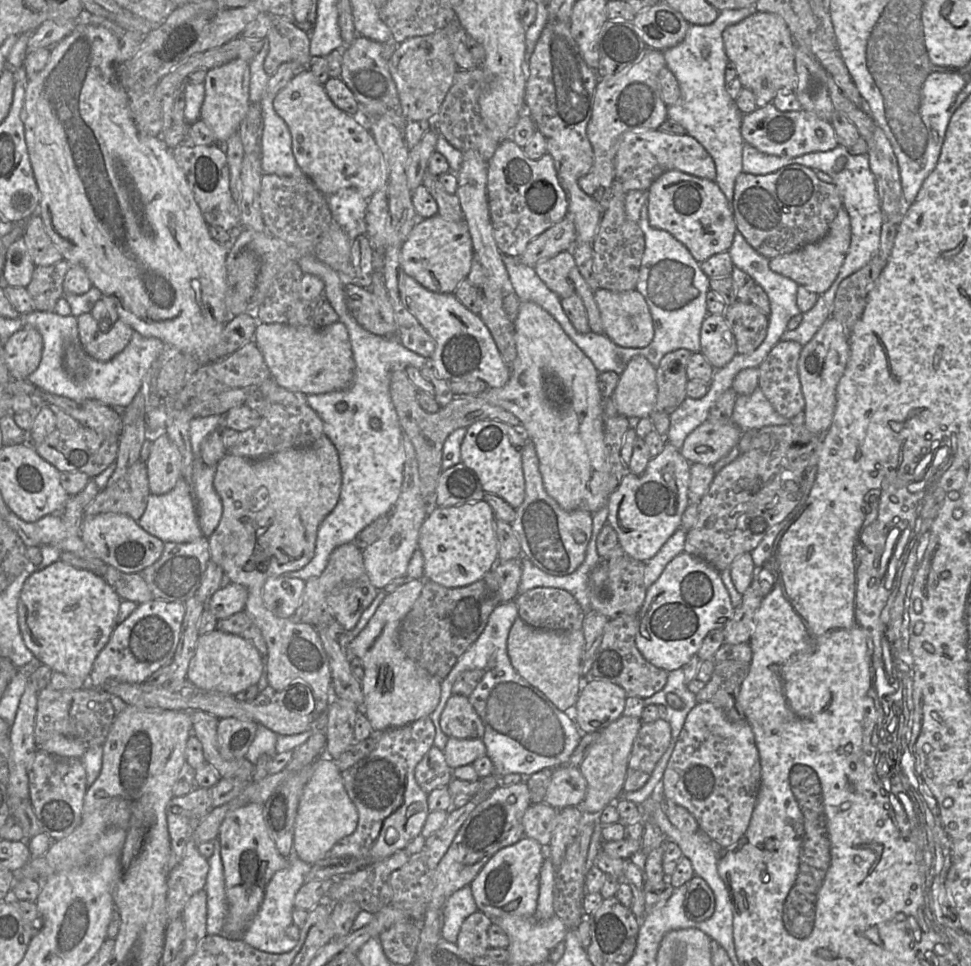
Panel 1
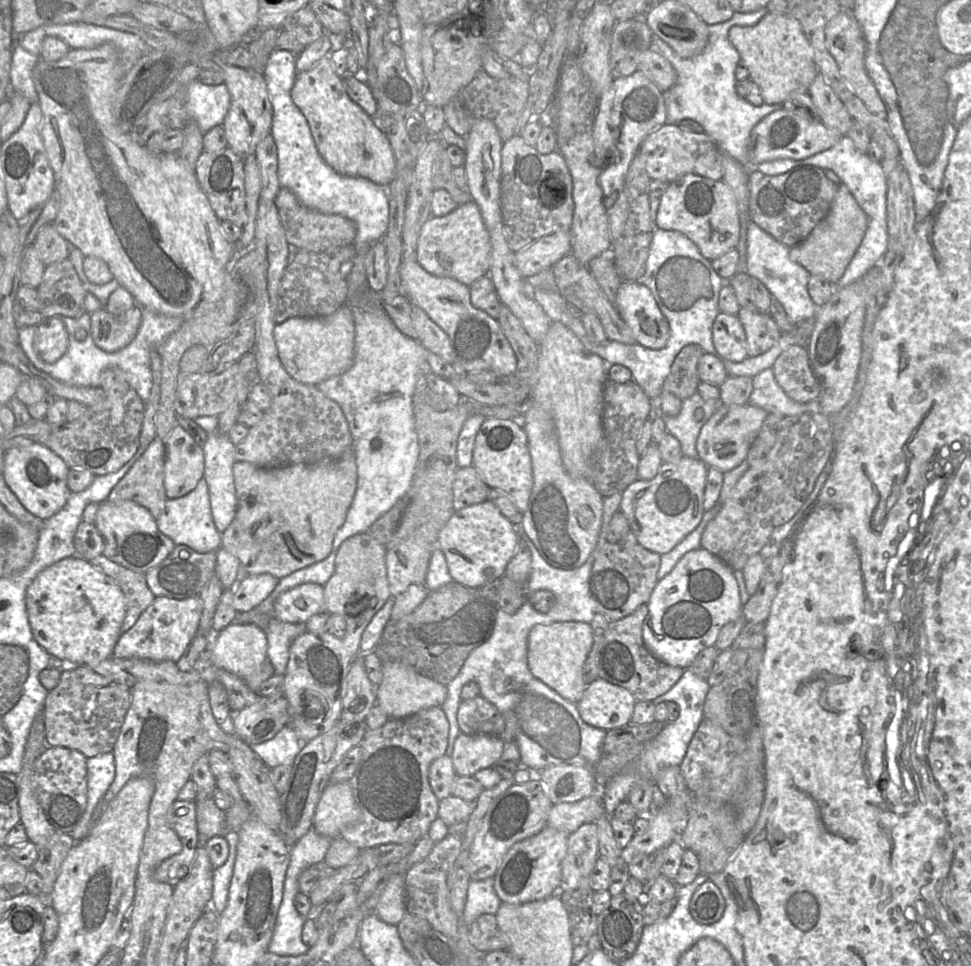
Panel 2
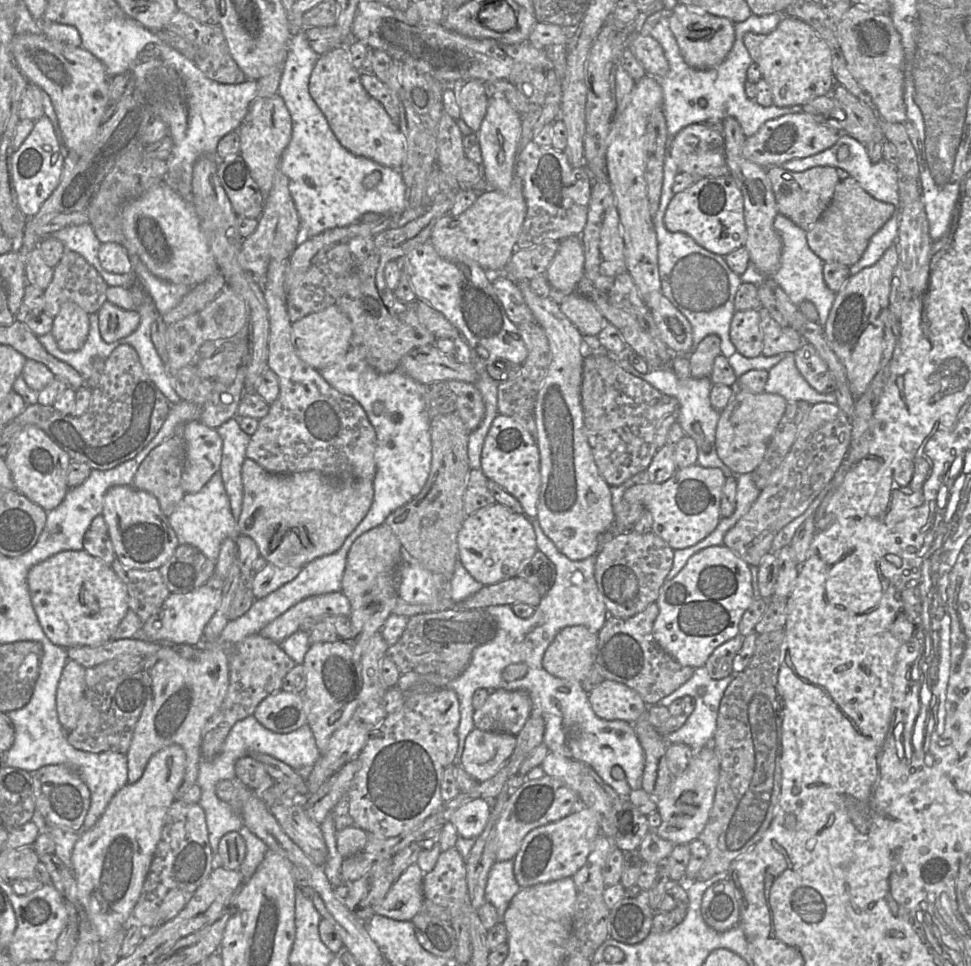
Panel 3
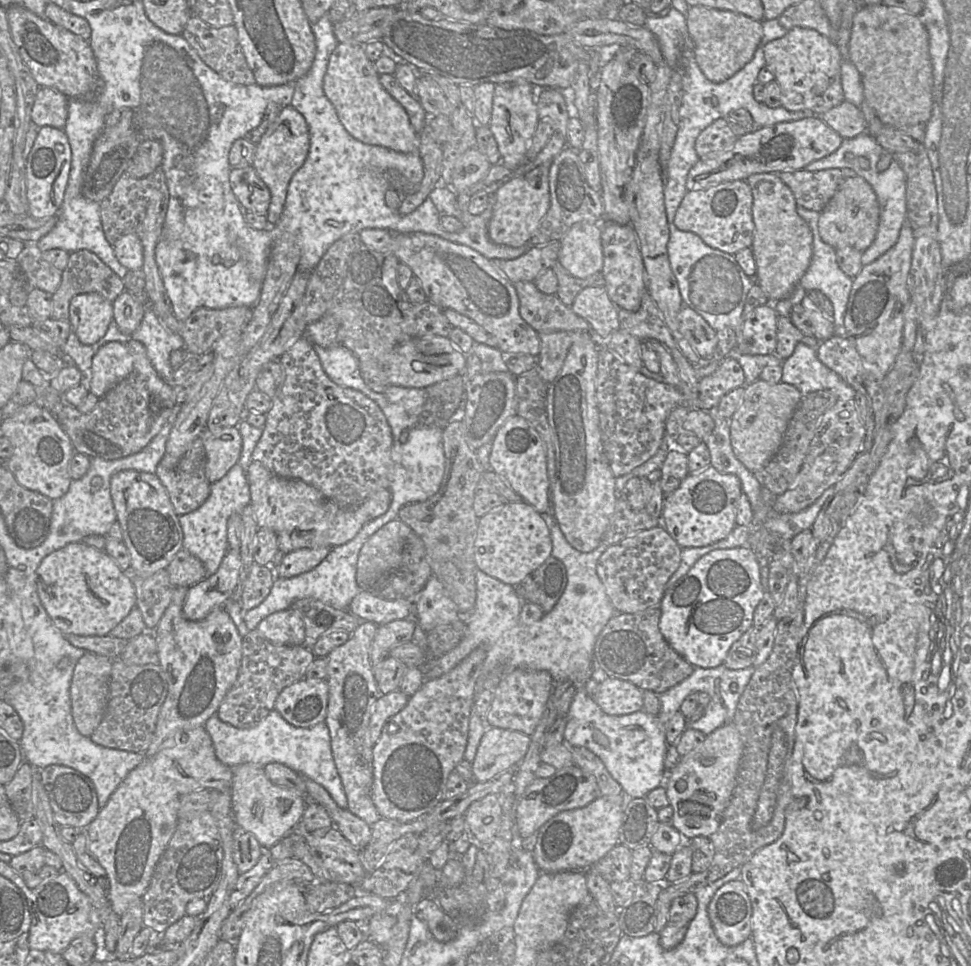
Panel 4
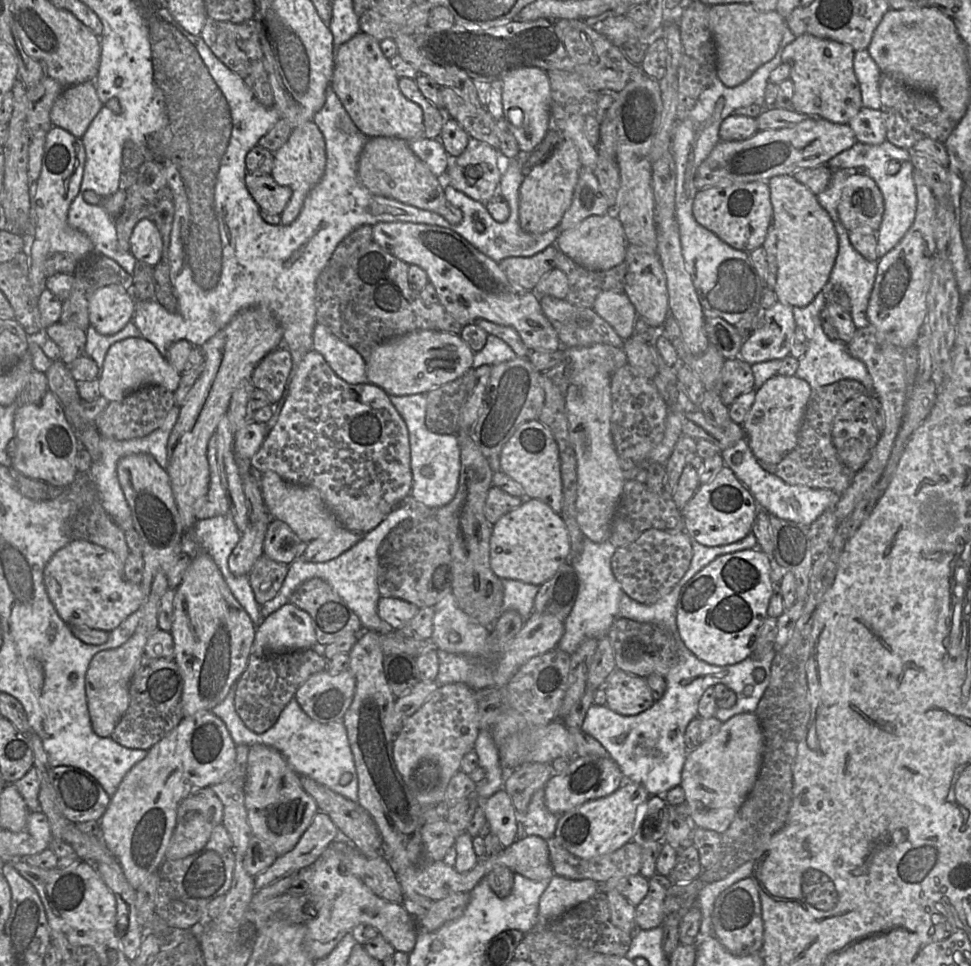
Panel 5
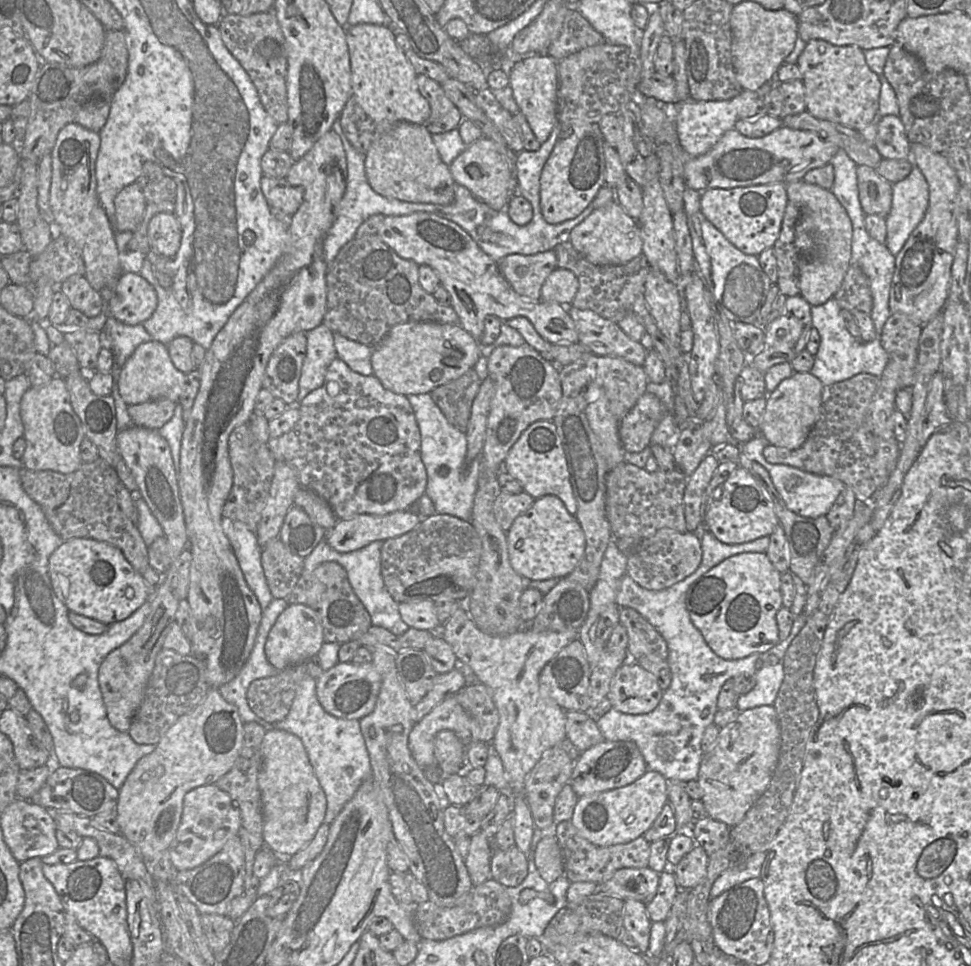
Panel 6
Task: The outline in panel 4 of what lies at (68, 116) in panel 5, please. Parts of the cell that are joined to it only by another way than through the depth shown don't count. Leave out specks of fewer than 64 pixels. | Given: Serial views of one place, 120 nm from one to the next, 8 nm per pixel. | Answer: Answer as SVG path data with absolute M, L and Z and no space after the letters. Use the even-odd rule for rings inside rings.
M40 86L31 112L32 122L38 127L51 126L64 130L69 101L58 90Z

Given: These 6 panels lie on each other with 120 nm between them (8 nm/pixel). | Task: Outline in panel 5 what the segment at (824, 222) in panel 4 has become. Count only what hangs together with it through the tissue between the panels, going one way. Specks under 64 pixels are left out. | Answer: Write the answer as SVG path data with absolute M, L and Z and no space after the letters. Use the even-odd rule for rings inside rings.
M852 174L844 182L837 207L840 222L848 232L857 228L870 228L875 232L880 227L884 212L883 195L875 181L866 174Z

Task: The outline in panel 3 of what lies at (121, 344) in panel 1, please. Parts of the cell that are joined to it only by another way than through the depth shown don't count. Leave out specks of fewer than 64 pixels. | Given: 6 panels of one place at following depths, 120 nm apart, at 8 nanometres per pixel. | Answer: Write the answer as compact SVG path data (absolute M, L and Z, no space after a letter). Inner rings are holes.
M108 301L97 312L99 332L106 343L129 336L140 323L138 309L125 310Z

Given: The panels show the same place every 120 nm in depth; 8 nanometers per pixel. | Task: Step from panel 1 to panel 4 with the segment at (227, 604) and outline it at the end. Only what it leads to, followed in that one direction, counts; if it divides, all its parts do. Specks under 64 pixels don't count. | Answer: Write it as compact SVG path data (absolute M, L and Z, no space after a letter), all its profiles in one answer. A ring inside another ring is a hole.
M333 547L303 548L279 556L274 568L276 578L291 578L319 565Z

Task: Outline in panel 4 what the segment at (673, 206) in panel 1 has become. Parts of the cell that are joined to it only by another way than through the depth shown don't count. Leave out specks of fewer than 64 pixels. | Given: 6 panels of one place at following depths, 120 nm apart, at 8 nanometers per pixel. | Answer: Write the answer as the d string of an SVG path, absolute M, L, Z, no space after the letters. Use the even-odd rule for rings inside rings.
M745 180L723 182L688 191L677 209L674 224L681 231L696 234L706 245L734 255L752 245L755 232L752 206L752 191Z

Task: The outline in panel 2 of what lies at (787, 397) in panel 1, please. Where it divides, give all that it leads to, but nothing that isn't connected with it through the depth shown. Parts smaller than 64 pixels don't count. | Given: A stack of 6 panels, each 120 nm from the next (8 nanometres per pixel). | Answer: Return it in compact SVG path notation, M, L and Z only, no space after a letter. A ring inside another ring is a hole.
M789 346L771 368L777 383L792 400L808 403L819 398L822 387L810 365L806 347Z

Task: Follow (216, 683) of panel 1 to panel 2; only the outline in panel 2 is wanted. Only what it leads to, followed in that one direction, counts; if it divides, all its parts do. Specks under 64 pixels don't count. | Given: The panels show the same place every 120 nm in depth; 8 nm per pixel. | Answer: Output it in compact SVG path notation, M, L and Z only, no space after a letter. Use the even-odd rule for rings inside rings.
M231 623L212 634L202 659L245 681L266 660L267 645L266 633L260 627Z

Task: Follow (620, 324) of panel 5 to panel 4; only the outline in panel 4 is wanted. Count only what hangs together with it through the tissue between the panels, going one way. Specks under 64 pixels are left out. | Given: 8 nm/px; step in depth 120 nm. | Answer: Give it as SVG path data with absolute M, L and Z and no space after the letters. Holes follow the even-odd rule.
M604 286L584 288L570 308L588 322L591 333L598 339L606 339L619 329L619 308L610 300Z

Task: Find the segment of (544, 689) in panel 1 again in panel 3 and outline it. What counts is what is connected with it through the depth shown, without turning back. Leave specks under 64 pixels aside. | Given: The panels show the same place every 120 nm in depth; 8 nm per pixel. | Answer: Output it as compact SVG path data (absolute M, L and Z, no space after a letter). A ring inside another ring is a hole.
M583 625L561 630L547 648L542 667L551 675L583 682L597 657L598 634Z

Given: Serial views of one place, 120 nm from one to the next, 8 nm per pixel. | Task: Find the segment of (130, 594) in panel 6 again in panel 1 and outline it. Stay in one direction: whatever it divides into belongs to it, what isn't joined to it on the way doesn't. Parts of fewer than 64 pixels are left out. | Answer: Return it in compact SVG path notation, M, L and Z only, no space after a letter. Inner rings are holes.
M59 560L33 573L23 585L18 602L18 624L25 645L36 659L53 672L87 682L96 657L117 625L121 601L114 589L99 575Z

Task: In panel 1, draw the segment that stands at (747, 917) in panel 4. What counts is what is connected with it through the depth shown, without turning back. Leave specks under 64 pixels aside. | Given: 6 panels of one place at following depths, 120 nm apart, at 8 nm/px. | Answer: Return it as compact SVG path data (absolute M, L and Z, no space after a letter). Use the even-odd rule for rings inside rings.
M696 875L685 885L686 893L683 900L685 916L696 922L710 918L715 909L715 897L709 885Z

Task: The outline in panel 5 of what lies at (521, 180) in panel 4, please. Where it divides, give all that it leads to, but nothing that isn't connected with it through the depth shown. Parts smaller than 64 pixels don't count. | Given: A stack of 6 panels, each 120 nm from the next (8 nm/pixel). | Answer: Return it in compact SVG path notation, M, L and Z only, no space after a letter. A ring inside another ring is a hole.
M556 131L545 159L525 175L520 186L518 199L520 228L527 233L542 234L557 227L571 205L575 186L584 168L586 167L581 163L579 152L572 140Z

